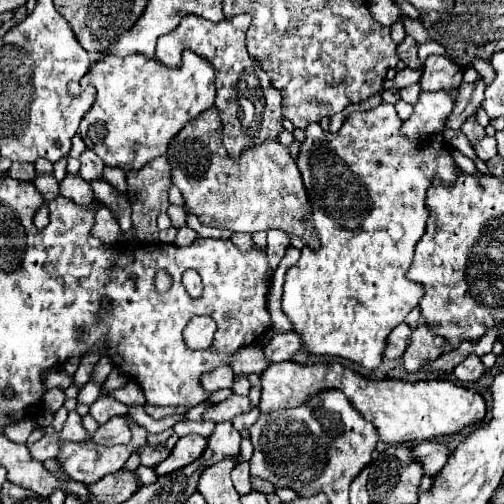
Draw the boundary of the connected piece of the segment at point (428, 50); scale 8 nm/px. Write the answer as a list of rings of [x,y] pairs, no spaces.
[[[419,44],[419,58],[425,60],[425,58],[431,56],[431,54],[441,54],[441,56],[445,56],[445,58],[449,58],[449,56],[445,54],[445,50],[447,50],[447,48],[443,48],[443,46],[439,46],[439,44]]]

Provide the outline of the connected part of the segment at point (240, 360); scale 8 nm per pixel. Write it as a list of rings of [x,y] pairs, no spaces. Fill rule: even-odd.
[[[251,344],[245,346],[241,350],[239,356],[235,356],[235,362],[231,364],[235,376],[249,376],[249,374],[257,374],[261,376],[263,370],[267,370],[269,362],[263,354],[263,346],[261,344]]]

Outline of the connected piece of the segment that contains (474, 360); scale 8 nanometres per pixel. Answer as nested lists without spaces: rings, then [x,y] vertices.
[[[469,354],[469,356],[467,356],[459,366],[455,366],[455,370],[453,370],[453,374],[457,376],[457,380],[461,380],[461,382],[475,382],[475,380],[481,378],[483,372],[485,372],[485,368],[483,368],[479,356],[475,356],[475,354]]]

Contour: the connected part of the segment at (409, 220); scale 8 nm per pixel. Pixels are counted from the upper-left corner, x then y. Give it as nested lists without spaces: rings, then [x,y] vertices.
[[[381,102],[379,106],[365,110],[365,112],[355,112],[349,114],[343,122],[343,126],[337,132],[325,132],[321,128],[321,124],[309,124],[305,128],[305,140],[301,142],[301,150],[295,156],[297,168],[303,176],[303,184],[307,188],[307,196],[311,202],[311,210],[313,210],[313,224],[315,224],[315,232],[319,234],[319,248],[311,250],[308,246],[304,246],[301,250],[300,258],[293,266],[287,270],[285,274],[285,290],[283,290],[283,312],[287,314],[287,318],[293,324],[293,330],[297,330],[301,334],[303,340],[303,348],[311,354],[321,354],[321,356],[341,356],[341,358],[349,358],[369,370],[375,370],[381,364],[383,358],[383,342],[387,340],[387,334],[405,320],[405,316],[417,306],[419,298],[425,294],[425,288],[419,286],[413,280],[407,280],[407,270],[409,264],[413,260],[413,252],[415,246],[419,242],[419,238],[425,234],[425,226],[427,226],[427,218],[429,218],[429,208],[427,208],[427,188],[431,186],[433,178],[437,176],[443,184],[453,184],[459,176],[459,166],[455,164],[453,156],[451,156],[451,148],[441,140],[433,140],[433,138],[425,138],[425,140],[417,140],[417,138],[407,138],[401,134],[401,126],[403,120],[397,116],[397,110],[393,104]]]

